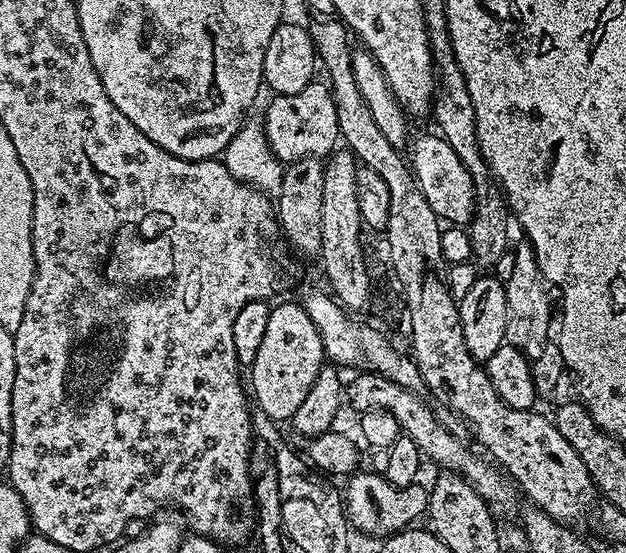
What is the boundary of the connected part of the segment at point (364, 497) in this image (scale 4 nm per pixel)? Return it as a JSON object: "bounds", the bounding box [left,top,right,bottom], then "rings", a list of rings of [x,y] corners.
{"bounds":[343,469,429,537],"rings":[[[364,469],[348,476],[346,487],[343,487],[343,502],[345,514],[352,526],[369,535],[388,537],[396,535],[414,526],[417,518],[424,516],[429,510],[429,487],[420,482],[412,483],[409,487],[392,487],[386,481],[384,474],[372,475]]]}

